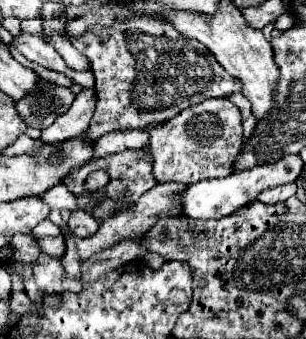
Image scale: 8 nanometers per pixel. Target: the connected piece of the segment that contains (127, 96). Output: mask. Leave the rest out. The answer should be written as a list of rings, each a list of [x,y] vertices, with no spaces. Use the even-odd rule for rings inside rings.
[[[159,16],[119,18],[115,26],[93,30],[71,43],[89,58],[97,80],[97,108],[85,132],[85,142],[113,130],[141,130],[151,122],[169,120],[207,98],[229,96],[241,90],[217,66],[209,50],[201,50],[197,40],[185,38]]]

